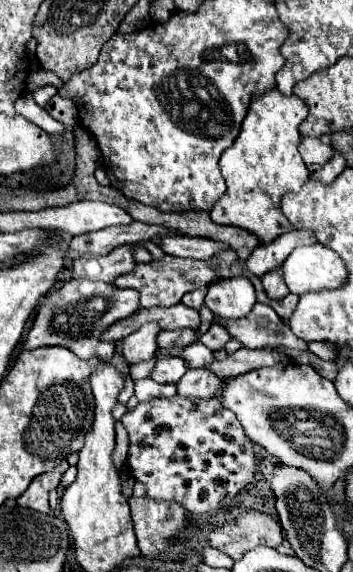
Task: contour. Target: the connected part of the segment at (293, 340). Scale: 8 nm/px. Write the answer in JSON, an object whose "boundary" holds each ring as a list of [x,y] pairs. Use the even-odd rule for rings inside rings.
{"boundary":[[[255,303],[253,311],[247,317],[241,317],[241,319],[223,319],[223,321],[225,321],[225,329],[231,335],[231,339],[237,339],[243,347],[261,349],[261,347],[267,347],[267,345],[271,345],[271,347],[285,345],[285,347],[291,347],[291,349],[307,351],[307,343],[303,339],[299,339],[297,335],[293,335],[293,331],[281,321],[281,317],[269,305]]]}

